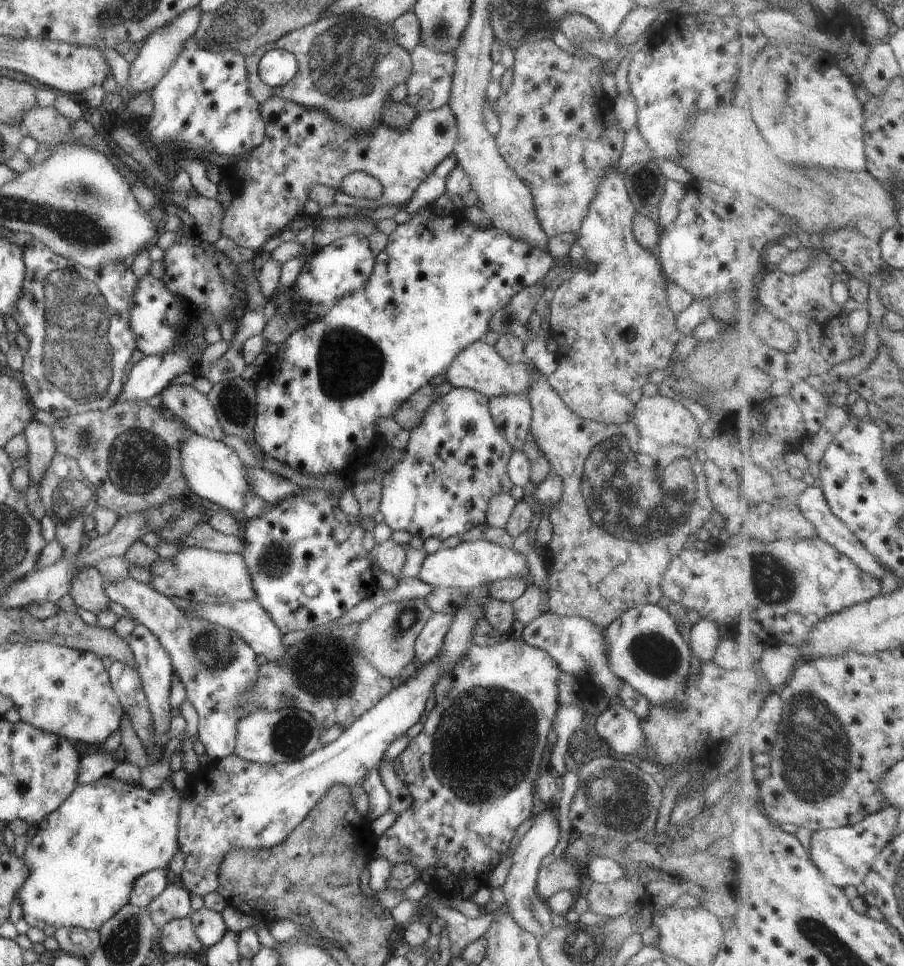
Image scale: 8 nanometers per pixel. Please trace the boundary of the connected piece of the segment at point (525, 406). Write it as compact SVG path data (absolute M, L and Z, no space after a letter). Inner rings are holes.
M509 393L488 399L495 426L510 444L511 450L522 450L529 436L530 402L525 393Z

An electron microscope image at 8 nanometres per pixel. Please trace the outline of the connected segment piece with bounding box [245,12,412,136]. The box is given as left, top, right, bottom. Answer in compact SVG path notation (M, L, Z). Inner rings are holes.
M331 14L331 16L325 16L317 20L317 22L300 27L299 29L295 29L293 31L287 32L287 34L283 34L280 38L277 38L275 42L271 42L257 48L254 52L251 52L247 57L245 57L245 70L247 70L247 88L249 88L249 92L251 92L251 98L253 100L257 100L257 102L261 103L263 100L267 100L267 98L283 98L283 100L287 100L287 102L293 102L293 104L299 104L299 106L305 106L305 108L317 108L317 112L319 110L323 110L325 114L327 114L327 118L331 118L333 120L333 126L335 126L335 122L339 122L339 126L343 126L343 128L347 128L347 130L351 130L353 134L367 134L367 132L371 132L371 128L375 128L377 124L382 122L381 119L381 104L383 104L383 100L389 97L389 92L398 84L406 83L409 75L412 73L410 60L410 52L407 52L405 48L401 48L399 46L399 42L397 42L397 38L395 38L395 30L393 30L393 24L391 22L385 23L380 22L379 20L373 20L373 18L367 18L367 16L362 16L361 14ZM280 49L293 54L295 60L297 60L297 73L289 82L283 84L282 86L277 86L276 88L270 88L267 84L263 84L261 82L261 78L259 78L259 60L263 54L266 54L268 51Z

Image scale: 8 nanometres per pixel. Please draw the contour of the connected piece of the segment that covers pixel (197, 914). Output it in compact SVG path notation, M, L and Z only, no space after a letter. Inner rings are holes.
M202 907L199 910L192 910L189 920L201 946L206 948L214 946L225 935L223 918L217 912Z

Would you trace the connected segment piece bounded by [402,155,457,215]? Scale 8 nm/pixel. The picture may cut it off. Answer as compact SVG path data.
M449 155L424 179L424 182L413 192L403 210L413 215L417 210L429 205L435 198L445 192L445 176L453 170L457 160Z

